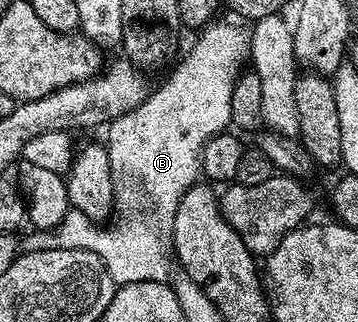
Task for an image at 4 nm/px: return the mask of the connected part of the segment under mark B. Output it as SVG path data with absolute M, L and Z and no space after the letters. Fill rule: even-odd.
M221 21L215 22L213 25L205 28L201 32L202 35L198 39L198 44L187 53L186 56L181 56L182 64L175 69L170 75L170 80L163 85L162 88L155 90L145 102L141 103L136 110L132 113L128 113L124 117L115 119L113 123L109 124L108 130L105 132L106 139L104 138L104 146L108 157L110 158L110 172L114 178L114 186L116 188L116 211L118 223L111 222L110 228L107 231L101 231L97 222L91 221L88 216L79 211L71 210L70 214L66 216L66 220L60 224L59 227L55 227L50 234L42 233L30 233L25 240L21 240L20 247L23 252L27 251L43 251L44 249L84 249L85 251L91 251L96 253L96 257L100 257L100 261L104 261L104 265L108 269L108 273L112 277L112 281L116 285L123 283L143 283L144 281L152 281L153 283L164 283L171 278L172 270L170 271L170 261L172 265L172 247L168 242L168 220L171 218L173 211L176 209L176 205L180 205L180 197L184 197L184 193L189 187L194 186L199 182L202 175L202 150L206 142L213 137L213 135L223 134L231 126L230 114L232 113L232 97L234 96L234 87L238 84L238 76L243 70L244 64L247 62L250 53L250 37L244 30L241 31L234 23L221 23Z

